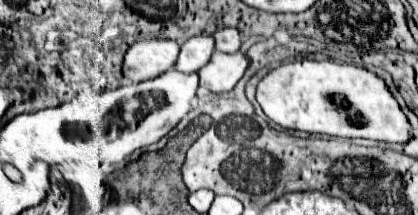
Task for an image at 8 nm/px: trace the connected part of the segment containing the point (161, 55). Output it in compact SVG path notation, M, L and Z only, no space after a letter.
M152 39L134 43L122 61L124 79L138 83L148 81L150 77L158 77L160 73L174 67L178 59L180 45L170 39Z

